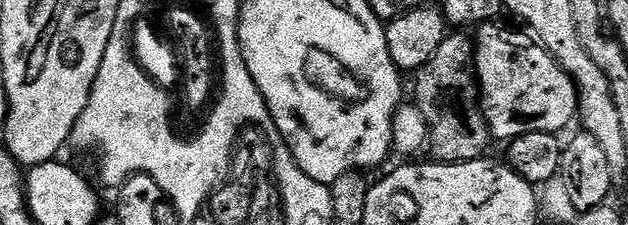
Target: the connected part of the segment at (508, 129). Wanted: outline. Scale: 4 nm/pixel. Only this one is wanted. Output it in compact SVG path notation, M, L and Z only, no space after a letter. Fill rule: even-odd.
M495 19L477 26L474 46L476 89L482 92L480 108L491 138L499 137L502 143L509 143L515 137L536 131L561 134L561 129L575 120L578 88L529 32L509 29L500 22Z

